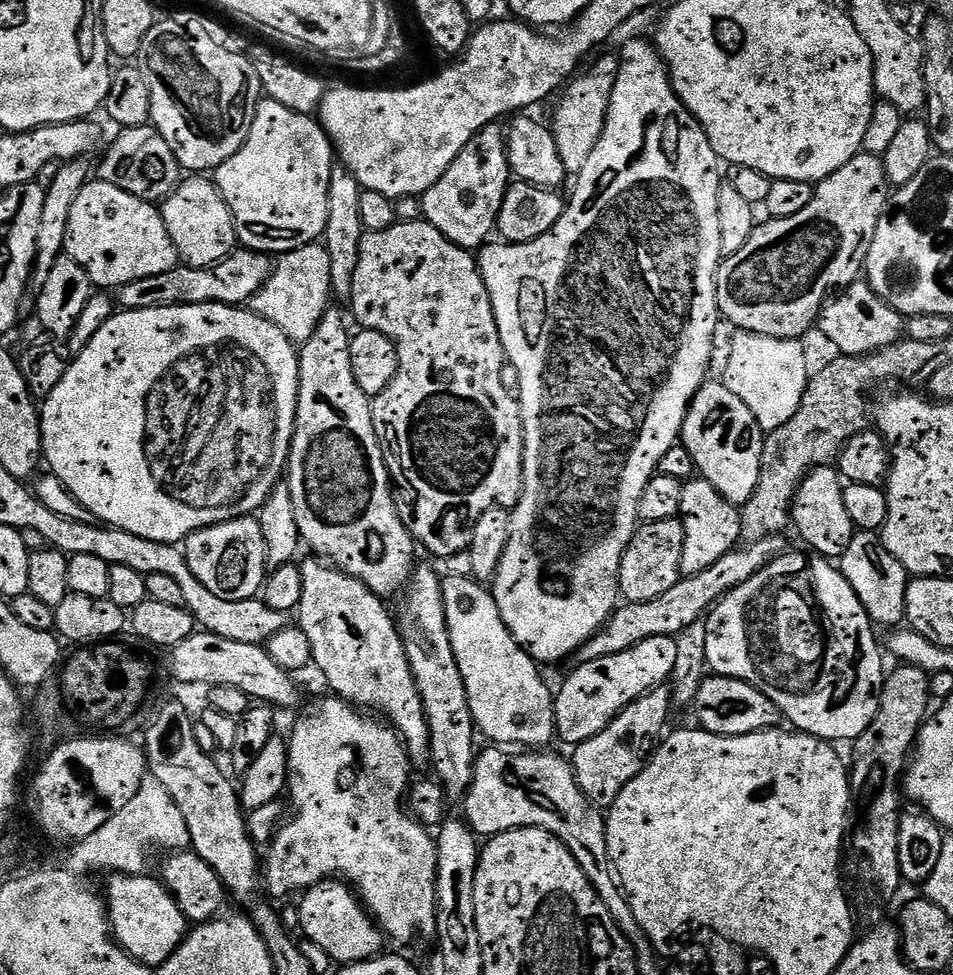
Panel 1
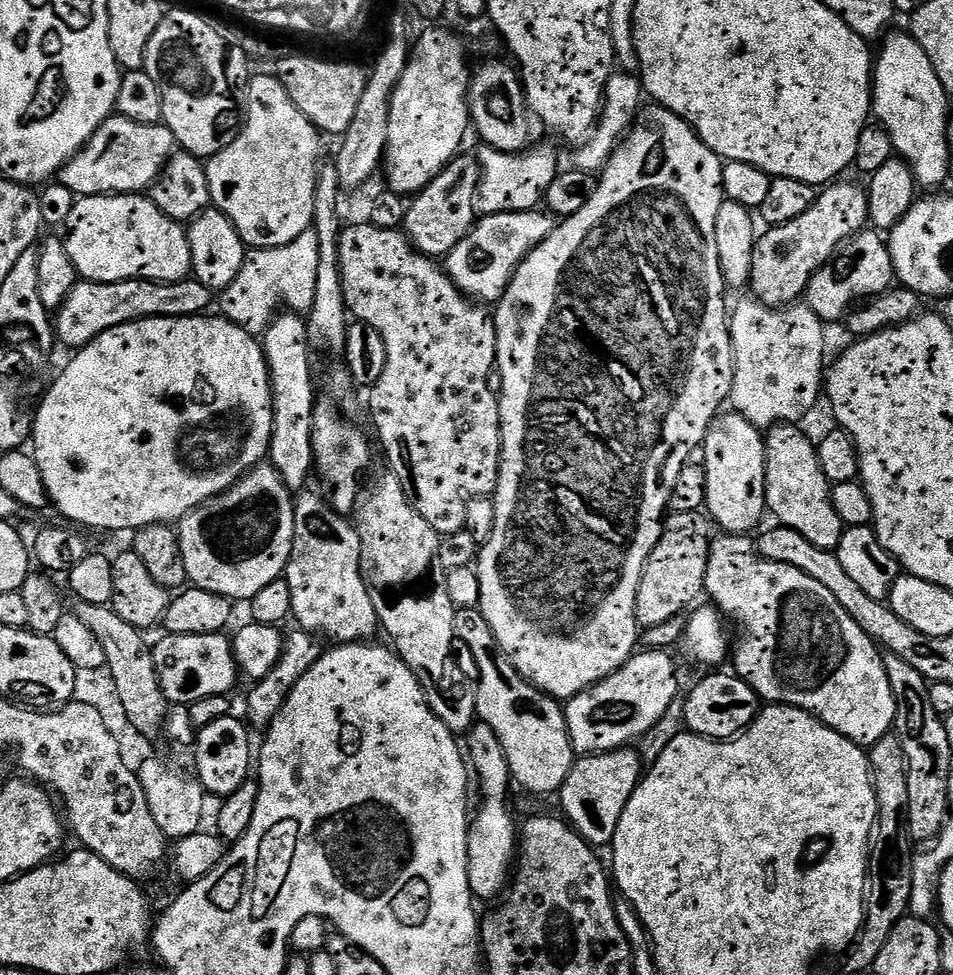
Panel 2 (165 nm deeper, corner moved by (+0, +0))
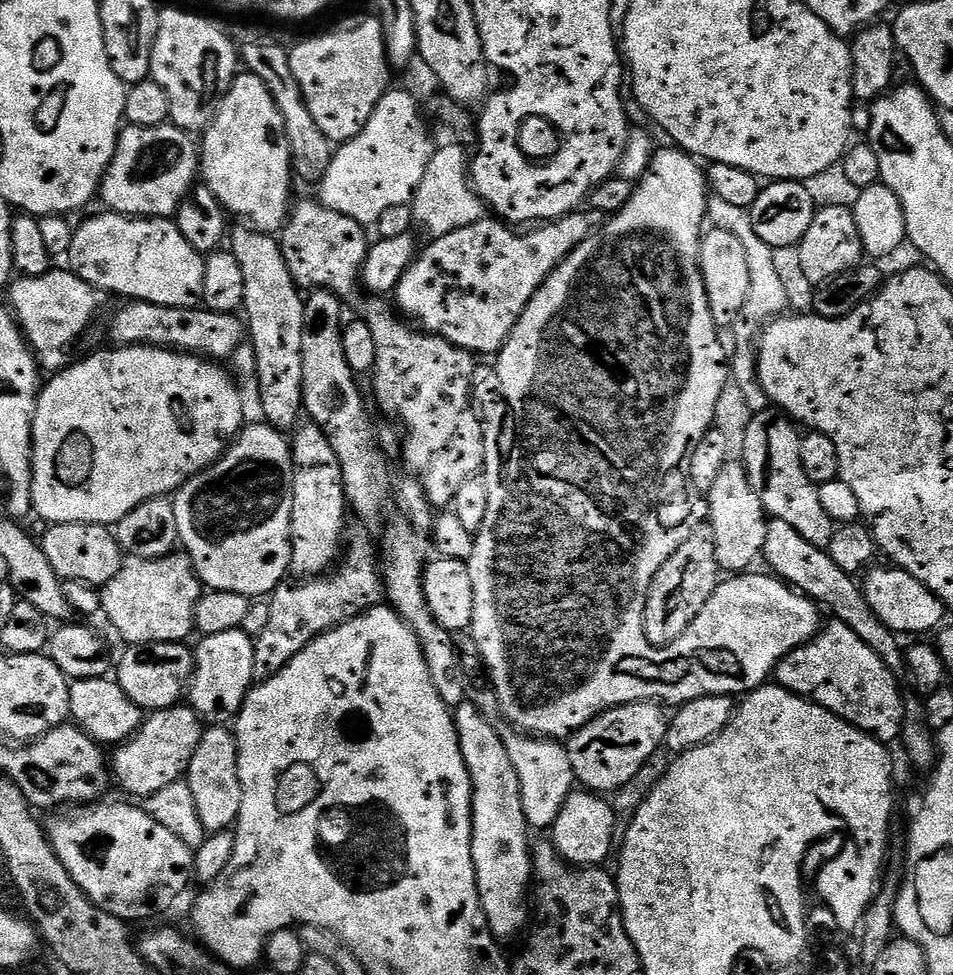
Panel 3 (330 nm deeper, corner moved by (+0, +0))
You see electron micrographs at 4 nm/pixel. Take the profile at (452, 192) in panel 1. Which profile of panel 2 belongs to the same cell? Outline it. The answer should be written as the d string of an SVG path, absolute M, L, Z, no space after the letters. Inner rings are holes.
M457 155L422 191L415 193L414 199L407 205L403 231L412 241L413 248L425 256L447 256L454 246L466 238L478 219L476 187L480 184L480 162L475 155L464 155Z

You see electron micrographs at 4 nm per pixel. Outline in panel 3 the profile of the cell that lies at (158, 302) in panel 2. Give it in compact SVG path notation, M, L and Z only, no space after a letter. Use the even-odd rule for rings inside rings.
M53 270L41 276L20 276L13 279L7 293L16 321L36 353L37 361L45 373L55 374L69 367L68 347L96 320L106 300L105 293L90 286L71 270Z

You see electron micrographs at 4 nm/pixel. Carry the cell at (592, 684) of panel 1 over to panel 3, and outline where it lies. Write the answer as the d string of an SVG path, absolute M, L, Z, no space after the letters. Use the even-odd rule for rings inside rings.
M644 700L610 708L595 716L586 726L576 729L567 737L566 747L570 754L570 766L577 781L587 791L597 794L614 794L650 758L650 754L661 751L668 739L669 717L664 716L659 703Z

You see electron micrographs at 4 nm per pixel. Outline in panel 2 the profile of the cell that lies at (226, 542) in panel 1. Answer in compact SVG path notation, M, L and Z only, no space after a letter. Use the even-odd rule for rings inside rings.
M271 463L257 464L234 487L226 489L213 500L199 504L192 513L179 521L180 549L189 581L197 588L226 596L233 602L251 602L258 590L283 577L294 542L295 509L293 493L288 491Z

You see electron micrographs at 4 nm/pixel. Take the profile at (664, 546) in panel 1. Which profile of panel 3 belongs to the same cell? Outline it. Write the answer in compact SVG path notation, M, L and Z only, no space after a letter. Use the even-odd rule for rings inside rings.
M701 526L696 529L668 561L658 570L652 580L650 594L644 611L644 629L646 638L653 648L666 647L674 642L694 620L707 599L715 592L718 583L718 565L716 562L716 543L712 540L711 531Z

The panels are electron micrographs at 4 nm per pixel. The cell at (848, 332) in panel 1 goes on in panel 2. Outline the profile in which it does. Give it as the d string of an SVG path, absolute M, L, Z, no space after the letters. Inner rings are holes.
M868 226L836 249L832 259L823 264L810 278L803 303L825 322L843 321L853 304L882 294L896 280L894 262L890 258L887 239L877 229Z

